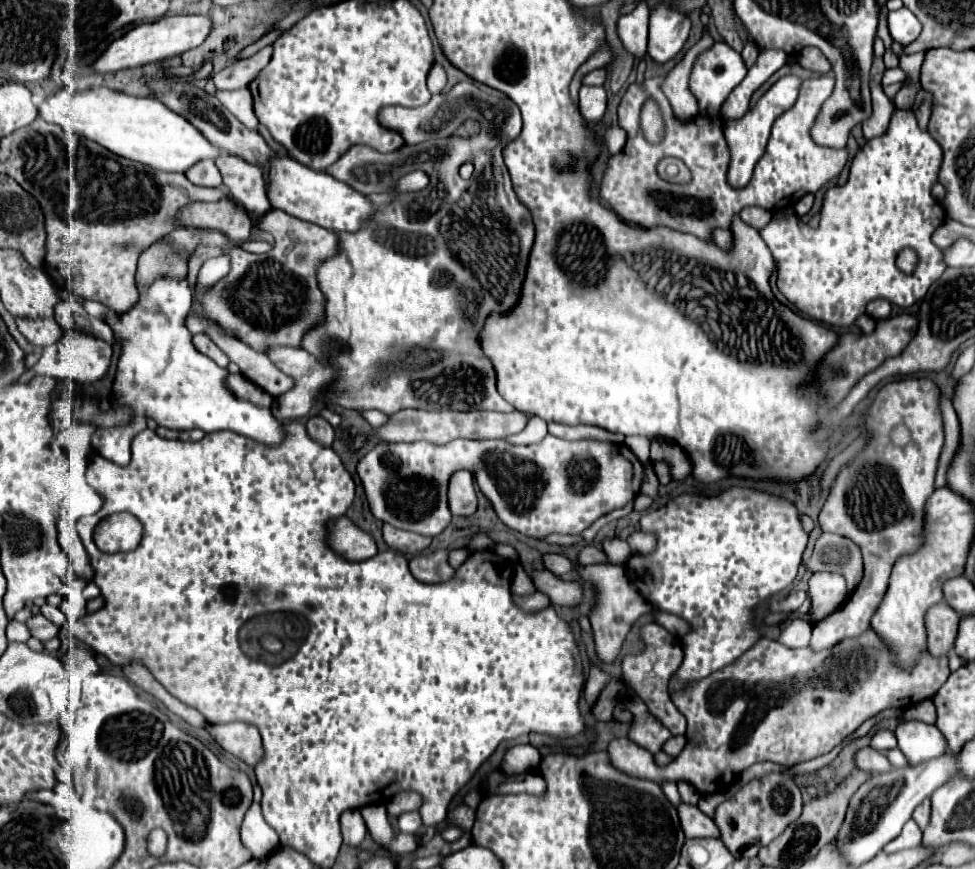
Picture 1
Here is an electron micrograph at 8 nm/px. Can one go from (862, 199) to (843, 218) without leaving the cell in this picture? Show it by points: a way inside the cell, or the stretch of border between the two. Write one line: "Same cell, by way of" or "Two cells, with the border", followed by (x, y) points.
Same cell, by way of (843, 217)

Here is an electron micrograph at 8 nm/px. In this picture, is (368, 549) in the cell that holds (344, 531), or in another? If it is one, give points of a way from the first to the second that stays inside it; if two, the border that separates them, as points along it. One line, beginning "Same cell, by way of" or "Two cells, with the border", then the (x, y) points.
Same cell, by way of (358, 551)

